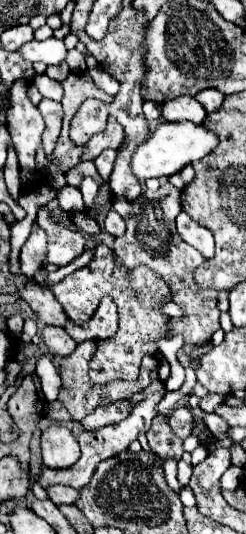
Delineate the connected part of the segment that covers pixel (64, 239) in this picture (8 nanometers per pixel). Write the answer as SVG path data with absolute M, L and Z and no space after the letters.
M46 208L38 212L38 226L48 234L48 262L54 266L66 266L86 250L84 236L70 222L54 222Z

